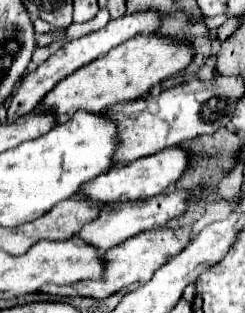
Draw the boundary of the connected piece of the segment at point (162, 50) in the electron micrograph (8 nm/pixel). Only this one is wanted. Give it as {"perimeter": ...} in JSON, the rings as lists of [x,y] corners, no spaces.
{"perimeter":[[[160,32],[136,34],[128,42],[112,48],[108,54],[96,58],[88,66],[82,66],[68,78],[64,78],[40,106],[52,108],[58,114],[58,122],[68,122],[76,110],[102,112],[104,108],[142,98],[152,86],[182,72],[194,58],[194,44],[188,38],[172,38]]]}

